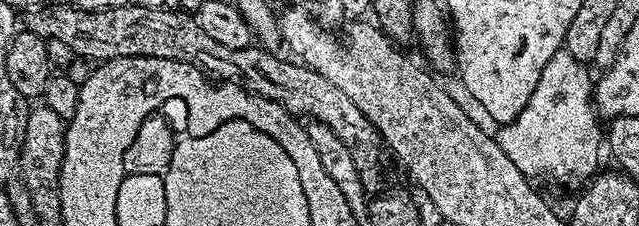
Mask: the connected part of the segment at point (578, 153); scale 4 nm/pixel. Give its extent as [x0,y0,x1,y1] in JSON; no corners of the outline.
[495,51,602,183]

